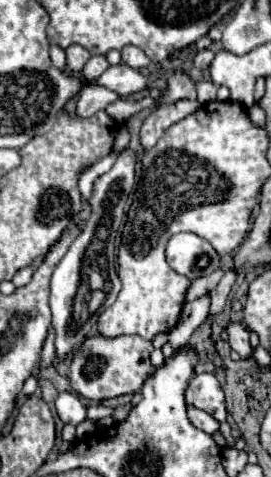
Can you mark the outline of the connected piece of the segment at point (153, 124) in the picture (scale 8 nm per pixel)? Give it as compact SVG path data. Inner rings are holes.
M187 99L177 101L177 103L171 103L171 105L157 107L143 121L143 127L141 127L141 145L149 151L159 141L159 137L163 135L165 129L169 129L173 123L185 119L187 115L195 113L199 107L201 107L199 101L187 101Z

